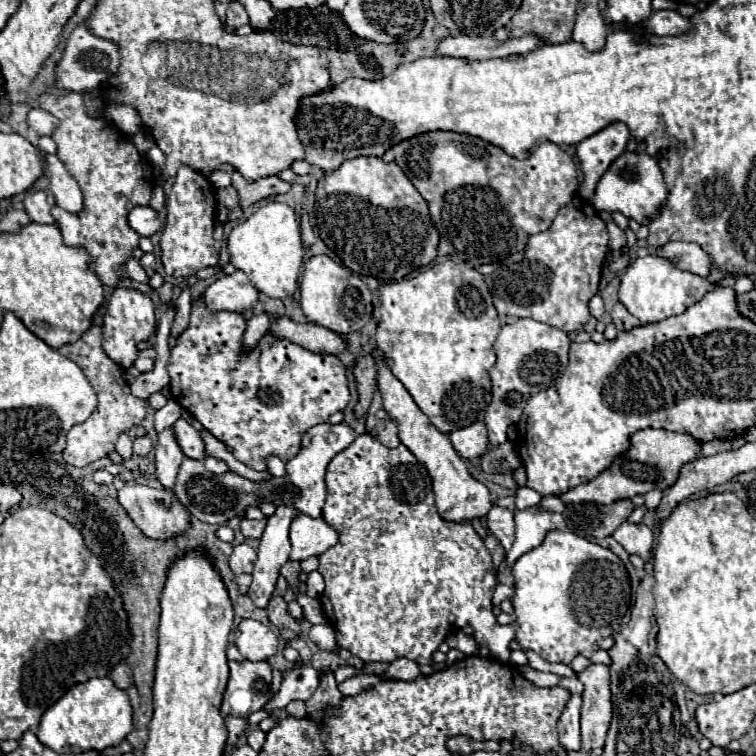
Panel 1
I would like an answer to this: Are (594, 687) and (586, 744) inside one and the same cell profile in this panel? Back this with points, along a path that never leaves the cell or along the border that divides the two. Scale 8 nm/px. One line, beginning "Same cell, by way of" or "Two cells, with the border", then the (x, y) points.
Same cell, by way of (585, 715)

